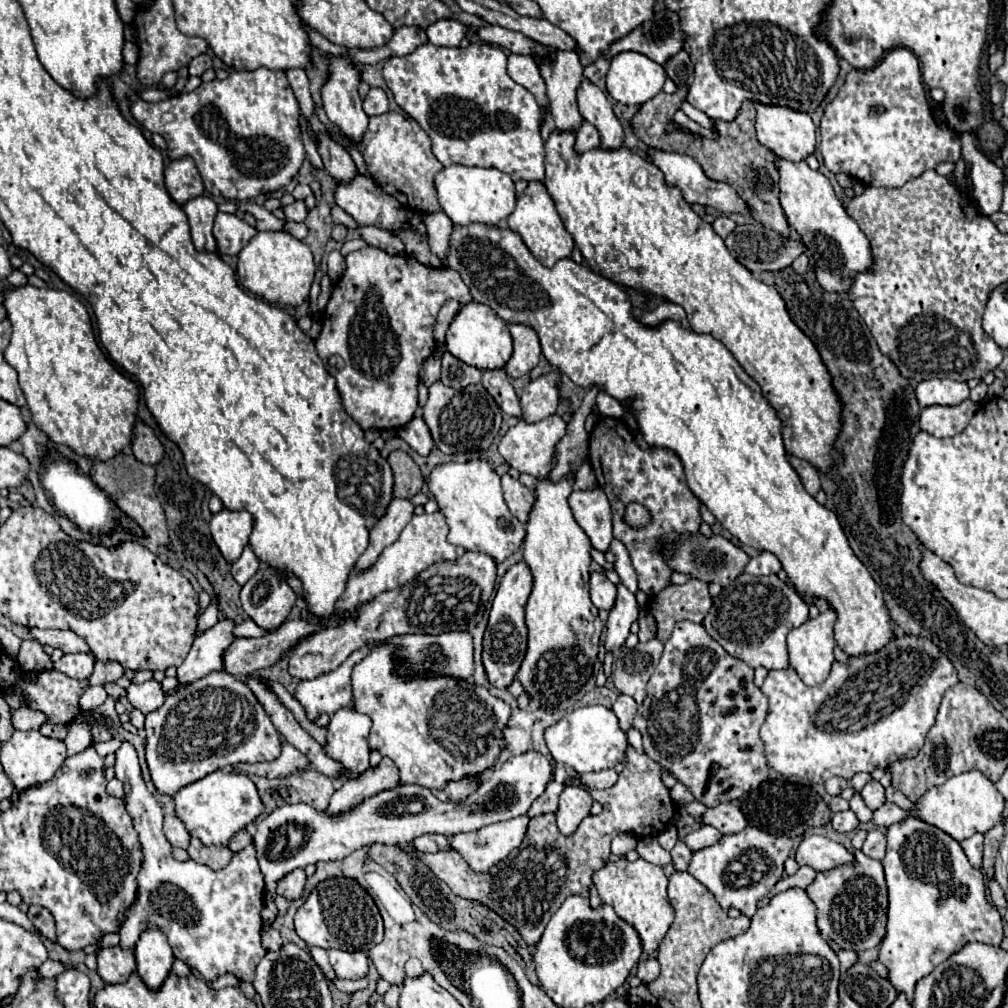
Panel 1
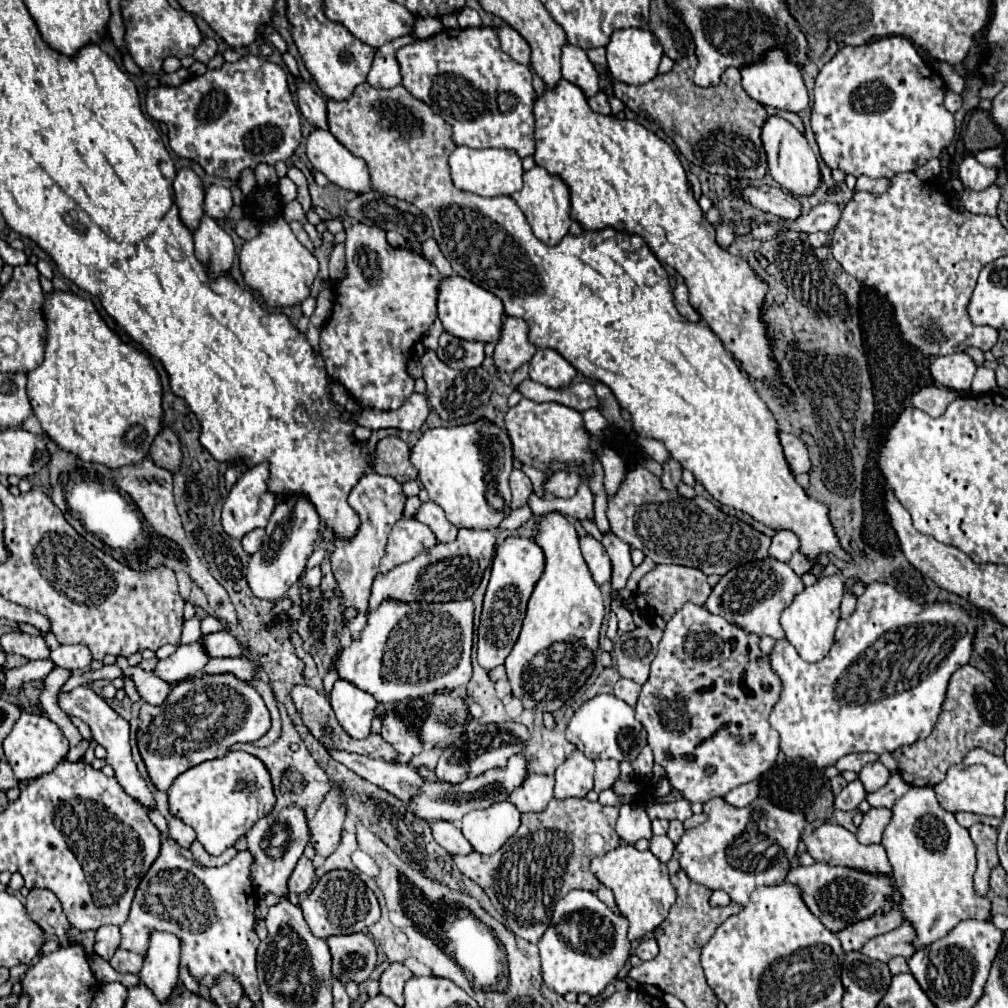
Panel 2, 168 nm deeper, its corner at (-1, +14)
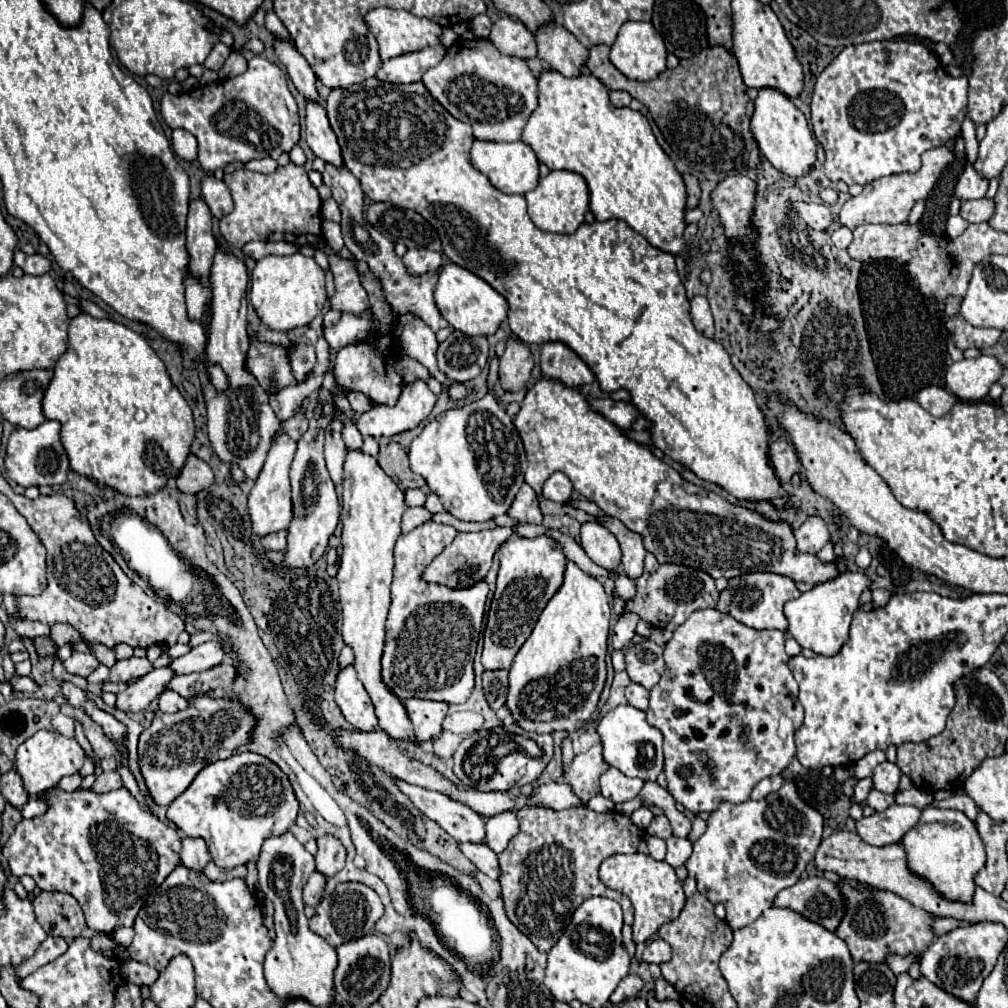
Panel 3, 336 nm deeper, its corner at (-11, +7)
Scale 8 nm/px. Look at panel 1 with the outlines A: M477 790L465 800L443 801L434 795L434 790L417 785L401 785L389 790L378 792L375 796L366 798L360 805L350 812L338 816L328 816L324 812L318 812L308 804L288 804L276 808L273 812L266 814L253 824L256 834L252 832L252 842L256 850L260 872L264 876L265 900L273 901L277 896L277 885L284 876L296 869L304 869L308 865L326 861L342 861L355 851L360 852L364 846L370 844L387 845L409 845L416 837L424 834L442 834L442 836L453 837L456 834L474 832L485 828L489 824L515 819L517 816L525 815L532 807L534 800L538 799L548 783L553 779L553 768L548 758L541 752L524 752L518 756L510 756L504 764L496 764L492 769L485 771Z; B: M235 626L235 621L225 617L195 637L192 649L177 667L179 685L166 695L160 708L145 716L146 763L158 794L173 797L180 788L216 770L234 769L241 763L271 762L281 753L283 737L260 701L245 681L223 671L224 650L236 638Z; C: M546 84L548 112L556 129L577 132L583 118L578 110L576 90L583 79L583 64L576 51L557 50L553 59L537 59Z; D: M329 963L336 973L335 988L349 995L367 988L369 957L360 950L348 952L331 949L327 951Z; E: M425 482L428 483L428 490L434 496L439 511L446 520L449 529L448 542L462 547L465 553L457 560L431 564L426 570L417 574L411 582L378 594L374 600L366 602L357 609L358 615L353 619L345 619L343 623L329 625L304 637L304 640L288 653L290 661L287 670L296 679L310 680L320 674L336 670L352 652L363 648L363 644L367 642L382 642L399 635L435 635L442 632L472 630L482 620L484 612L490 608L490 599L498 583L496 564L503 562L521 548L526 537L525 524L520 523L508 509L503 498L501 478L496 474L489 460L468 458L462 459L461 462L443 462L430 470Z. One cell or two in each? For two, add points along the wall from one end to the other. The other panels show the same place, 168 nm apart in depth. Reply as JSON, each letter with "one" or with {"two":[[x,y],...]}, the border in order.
{"A":"one","B":{"two":[[222,671],[212,671],[190,683],[179,685]]},"C":"one","D":{"two":[[337,978],[351,979],[365,978]]},"E":{"two":[[465,551],[469,549],[483,551],[496,563]]}}

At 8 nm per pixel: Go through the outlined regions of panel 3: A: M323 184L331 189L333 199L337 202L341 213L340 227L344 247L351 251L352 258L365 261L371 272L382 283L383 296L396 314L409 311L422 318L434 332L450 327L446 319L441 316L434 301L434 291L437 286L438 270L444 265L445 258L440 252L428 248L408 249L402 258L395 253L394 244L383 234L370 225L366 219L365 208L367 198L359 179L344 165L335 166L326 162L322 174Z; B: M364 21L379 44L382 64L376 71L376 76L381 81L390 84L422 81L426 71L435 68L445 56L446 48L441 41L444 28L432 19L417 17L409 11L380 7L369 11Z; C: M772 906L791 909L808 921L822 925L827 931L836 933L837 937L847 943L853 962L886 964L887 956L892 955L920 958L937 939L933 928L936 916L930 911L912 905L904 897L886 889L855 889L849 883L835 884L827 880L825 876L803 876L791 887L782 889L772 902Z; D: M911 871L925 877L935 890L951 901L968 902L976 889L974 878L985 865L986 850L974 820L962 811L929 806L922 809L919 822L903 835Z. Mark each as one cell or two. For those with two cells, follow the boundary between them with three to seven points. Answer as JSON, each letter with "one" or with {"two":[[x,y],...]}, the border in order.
{"A":{"two":[[402,258],[402,263],[410,274],[419,275],[424,272],[437,272]]},"B":{"two":[[441,44],[399,54],[382,62]]},"C":{"two":[[836,884],[835,886],[841,895],[843,914],[834,932]]},"D":"one"}

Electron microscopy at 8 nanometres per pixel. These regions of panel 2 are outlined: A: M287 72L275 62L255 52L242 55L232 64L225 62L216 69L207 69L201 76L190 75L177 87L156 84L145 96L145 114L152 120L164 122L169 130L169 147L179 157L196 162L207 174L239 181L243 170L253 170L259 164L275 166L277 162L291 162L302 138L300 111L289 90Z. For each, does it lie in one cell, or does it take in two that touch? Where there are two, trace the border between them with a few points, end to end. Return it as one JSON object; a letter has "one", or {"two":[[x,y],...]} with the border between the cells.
{"A":"one"}

